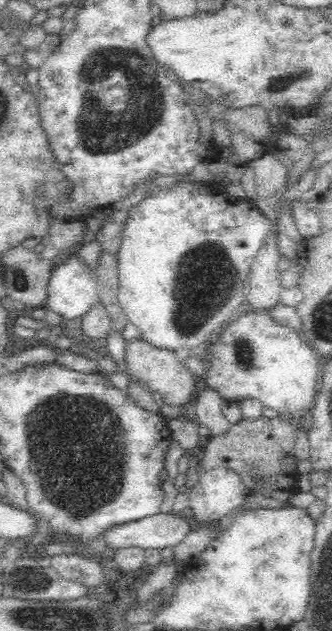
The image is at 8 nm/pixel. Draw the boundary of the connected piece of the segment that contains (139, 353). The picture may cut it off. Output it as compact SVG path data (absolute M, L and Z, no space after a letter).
M142 338L126 344L126 366L131 378L137 380L146 389L157 391L163 401L179 410L188 410L199 392L200 380L175 357L175 352L151 346Z

